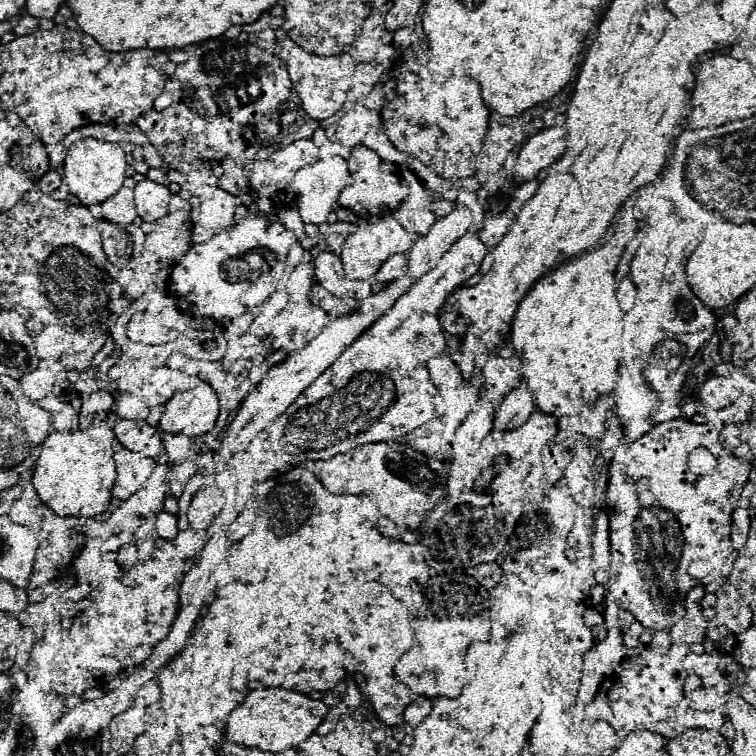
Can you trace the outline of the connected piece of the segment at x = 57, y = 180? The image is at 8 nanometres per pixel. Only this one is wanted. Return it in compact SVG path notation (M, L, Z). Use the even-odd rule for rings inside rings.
M51 169L51 171L47 171L47 173L43 175L43 179L41 179L41 183L39 183L39 189L41 189L43 193L51 193L51 191L59 189L59 185L61 185L61 173L59 173L57 169Z

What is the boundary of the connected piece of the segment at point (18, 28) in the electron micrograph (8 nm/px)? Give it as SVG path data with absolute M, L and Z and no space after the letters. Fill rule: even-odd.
M23 13L17 21L17 25L13 27L13 35L25 35L31 29L35 29L35 17L31 17L29 13Z

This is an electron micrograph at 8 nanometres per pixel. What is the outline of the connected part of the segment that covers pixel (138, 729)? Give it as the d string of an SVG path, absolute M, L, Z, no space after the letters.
M133 705L125 713L111 719L111 745L119 753L127 753L133 747L135 737L143 733L143 709Z

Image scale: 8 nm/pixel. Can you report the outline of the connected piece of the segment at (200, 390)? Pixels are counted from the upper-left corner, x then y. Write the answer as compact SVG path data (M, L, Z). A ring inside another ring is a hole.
M197 383L187 391L175 393L163 405L159 427L165 433L183 433L199 437L211 431L219 413L219 401L207 383Z

